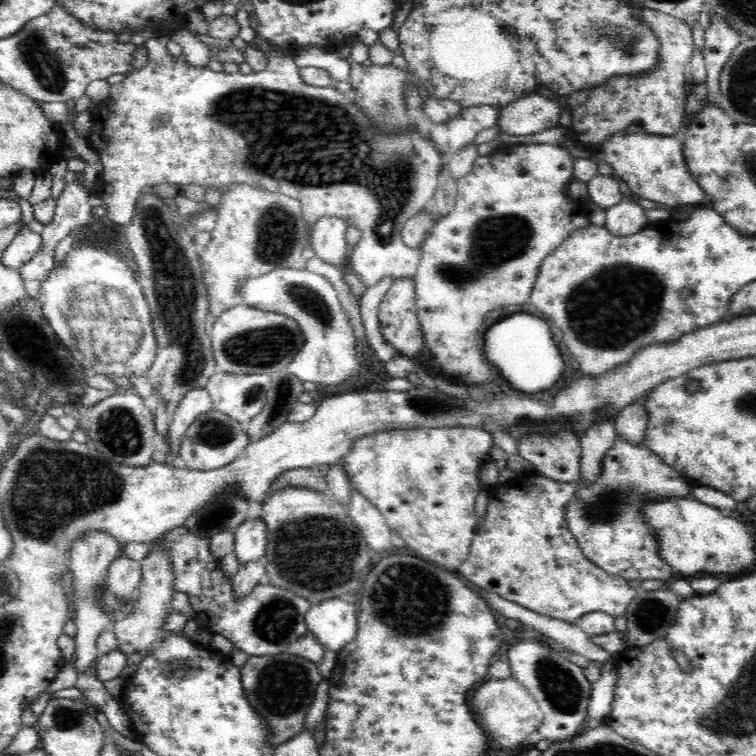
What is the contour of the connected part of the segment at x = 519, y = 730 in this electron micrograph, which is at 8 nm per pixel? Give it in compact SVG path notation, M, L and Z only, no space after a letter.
M513 676L505 679L489 679L474 692L473 708L478 712L486 734L506 751L529 740L542 725L544 713L535 698Z

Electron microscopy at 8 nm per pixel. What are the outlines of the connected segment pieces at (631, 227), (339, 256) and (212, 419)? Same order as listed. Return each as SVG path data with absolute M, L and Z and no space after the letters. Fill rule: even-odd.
M636 198L622 200L604 211L604 226L616 236L636 234L652 224L653 215L647 212Z
M324 216L319 218L311 227L309 233L310 247L314 250L315 256L332 266L342 265L344 268L348 262L351 247L346 243L346 228L349 224L337 216Z
M208 410L200 414L181 440L179 458L181 465L194 470L219 469L234 462L248 446L250 440L246 431L246 424L232 420L230 416L217 410Z

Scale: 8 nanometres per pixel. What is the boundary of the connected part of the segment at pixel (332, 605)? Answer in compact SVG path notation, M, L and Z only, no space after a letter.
M334 598L312 604L305 622L308 631L323 647L339 654L346 644L356 639L358 616L356 602Z

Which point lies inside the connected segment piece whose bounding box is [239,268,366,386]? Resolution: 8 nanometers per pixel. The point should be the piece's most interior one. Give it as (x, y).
(328, 357)

